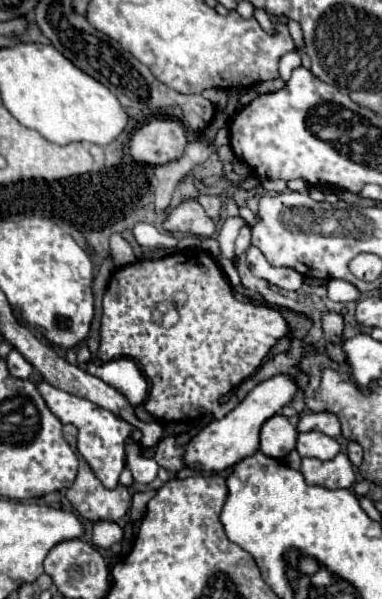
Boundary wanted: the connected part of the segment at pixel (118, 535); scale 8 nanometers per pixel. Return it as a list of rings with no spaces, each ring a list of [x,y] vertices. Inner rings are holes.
[[[100,519],[94,523],[94,545],[96,547],[110,547],[112,543],[122,539],[122,527],[110,519]]]

